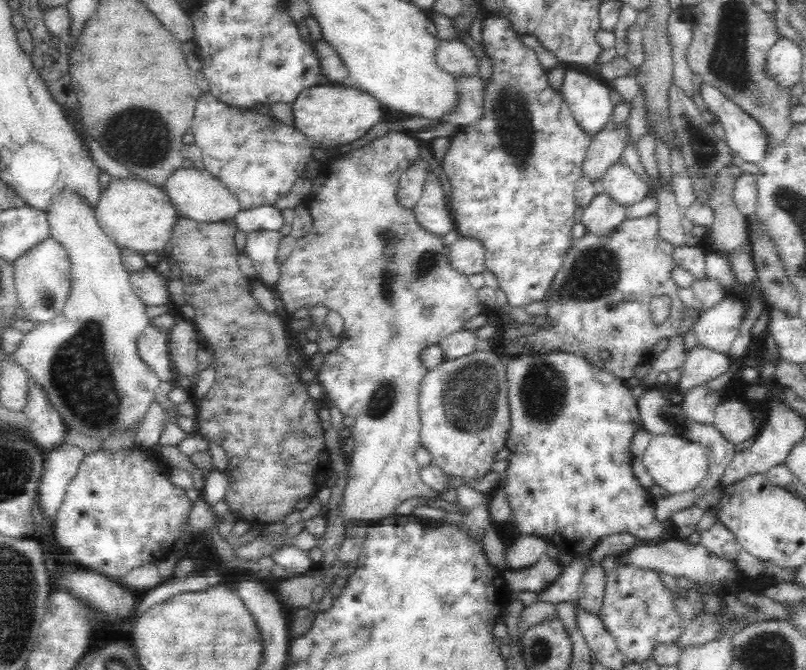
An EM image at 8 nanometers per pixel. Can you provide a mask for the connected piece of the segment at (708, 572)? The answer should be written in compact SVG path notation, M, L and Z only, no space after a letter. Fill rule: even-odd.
M666 539L664 542L650 542L650 544L639 542L634 548L618 554L616 562L617 564L631 564L636 568L654 570L658 573L668 573L673 577L686 577L701 585L718 585L732 579L736 582L740 576L735 561L713 555L701 543L689 544L686 539Z

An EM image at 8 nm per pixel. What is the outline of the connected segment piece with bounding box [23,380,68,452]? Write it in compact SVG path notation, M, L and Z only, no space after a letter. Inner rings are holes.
M29 380L24 415L31 439L44 452L64 443L67 427L38 383Z

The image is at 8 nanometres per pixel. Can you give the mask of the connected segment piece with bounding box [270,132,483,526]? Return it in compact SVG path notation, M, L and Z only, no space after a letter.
M388 132L384 136L375 138L363 146L349 152L344 156L333 159L330 165L326 165L322 173L311 180L312 204L310 204L310 216L313 220L313 226L310 232L307 232L302 238L296 239L293 251L286 260L282 260L280 265L280 276L278 282L270 286L270 289L277 294L285 305L286 316L290 318L292 313L299 308L306 307L308 310L317 304L323 304L330 311L336 311L344 319L344 330L338 336L338 346L324 355L324 360L317 373L317 381L324 387L325 396L330 399L334 405L342 412L344 416L350 416L354 419L351 426L351 438L354 440L355 448L350 456L347 456L348 476L345 490L342 494L338 510L340 518L345 523L348 520L355 522L364 522L370 520L372 523L380 522L382 518L395 514L396 508L414 497L438 498L440 492L436 493L427 484L422 482L419 476L421 467L414 459L416 449L420 448L420 414L419 414L419 394L421 382L429 371L422 363L420 354L426 347L439 342L447 336L453 335L464 328L464 322L482 312L483 304L477 295L477 289L471 286L467 276L461 274L449 266L449 247L442 243L442 237L428 232L420 226L416 220L413 210L404 208L398 203L398 181L404 172L414 161L419 158L419 141L407 134L407 132Z

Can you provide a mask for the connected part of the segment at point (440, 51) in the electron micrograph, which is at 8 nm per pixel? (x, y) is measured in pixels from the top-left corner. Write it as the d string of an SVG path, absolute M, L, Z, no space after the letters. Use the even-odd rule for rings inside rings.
M437 39L436 65L454 76L478 73L474 52L460 39Z

